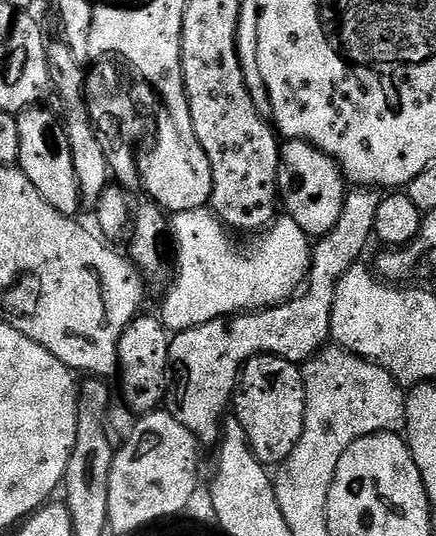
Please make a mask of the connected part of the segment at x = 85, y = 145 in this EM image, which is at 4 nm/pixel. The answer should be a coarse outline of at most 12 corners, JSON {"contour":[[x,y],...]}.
{"contour":[[49,44],[52,91],[65,107],[81,207],[111,184],[105,145],[85,105],[86,69],[71,46]]}

